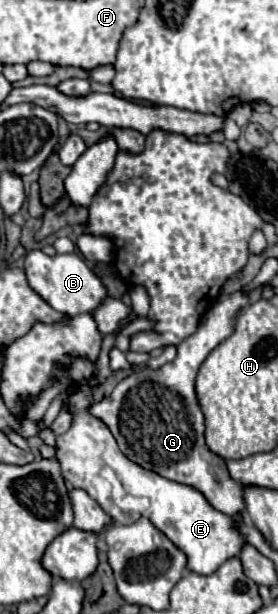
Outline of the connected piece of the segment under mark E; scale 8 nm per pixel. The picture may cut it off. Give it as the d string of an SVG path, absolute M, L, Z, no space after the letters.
M87 383L79 387L81 389L69 397L69 407L75 413L75 423L67 433L57 437L57 457L65 481L71 487L83 487L117 523L127 525L141 516L151 521L153 515L153 525L187 555L187 567L199 575L211 575L227 559L237 557L247 543L239 529L241 517L231 517L217 511L211 507L205 495L191 485L169 481L153 471L139 467L137 463L131 463L119 451L109 427L93 415L87 415L87 407L93 403L93 389Z

